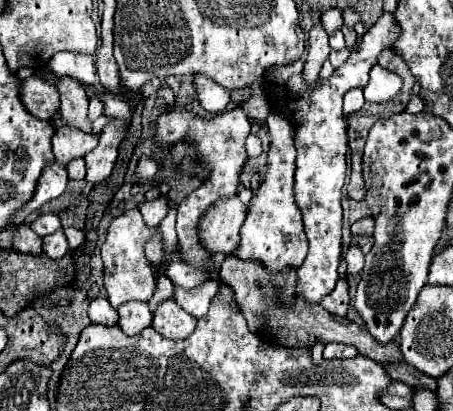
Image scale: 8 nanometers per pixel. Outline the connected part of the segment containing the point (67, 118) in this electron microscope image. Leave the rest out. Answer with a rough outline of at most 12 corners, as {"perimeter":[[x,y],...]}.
{"perimeter":[[61,77],[63,125],[93,131],[89,97],[79,81]]}

